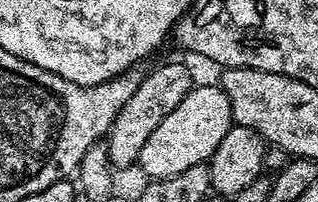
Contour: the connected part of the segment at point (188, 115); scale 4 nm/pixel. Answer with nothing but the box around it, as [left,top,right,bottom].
[139,84,233,179]

